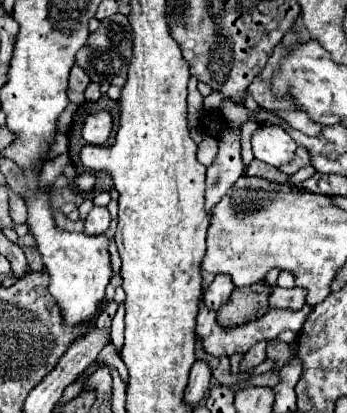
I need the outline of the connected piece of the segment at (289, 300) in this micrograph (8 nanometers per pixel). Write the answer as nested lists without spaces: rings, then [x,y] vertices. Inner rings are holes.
[[[274,287],[272,295],[270,295],[270,307],[286,307],[286,309],[300,309],[304,307],[306,299],[306,289],[300,287],[292,287],[292,289],[282,289],[282,287]]]

